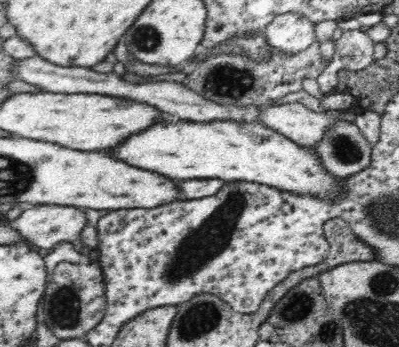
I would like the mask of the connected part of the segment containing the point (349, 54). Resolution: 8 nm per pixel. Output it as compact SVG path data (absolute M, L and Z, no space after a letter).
M365 29L343 31L336 42L332 60L317 78L320 90L329 93L339 89L341 86L337 75L341 70L357 72L373 64L376 59L375 46Z

